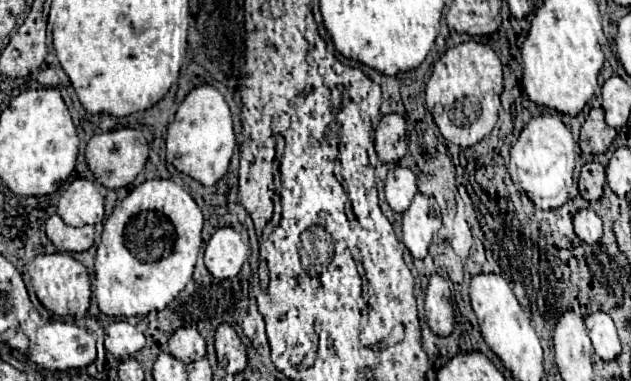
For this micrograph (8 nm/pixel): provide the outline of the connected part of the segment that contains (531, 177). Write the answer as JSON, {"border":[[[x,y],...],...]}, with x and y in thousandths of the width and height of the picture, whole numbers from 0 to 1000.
{"border":[[[884,299],[849,304],[827,341],[808,394],[805,451],[821,499],[827,499],[849,546],[878,551],[897,535],[910,478],[910,367]]]}

